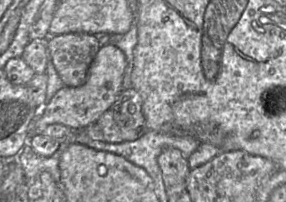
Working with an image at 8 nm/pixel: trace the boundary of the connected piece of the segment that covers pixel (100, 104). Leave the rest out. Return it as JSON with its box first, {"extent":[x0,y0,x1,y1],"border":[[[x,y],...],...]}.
{"extent":[30,44,127,135],"border":[[[105,44],[100,47],[90,65],[87,80],[79,87],[63,87],[40,108],[38,116],[31,124],[30,135],[42,134],[51,124],[62,124],[73,131],[83,130],[97,122],[99,117],[110,110],[119,94],[122,92],[122,81],[127,66],[125,54],[121,49]]]}

